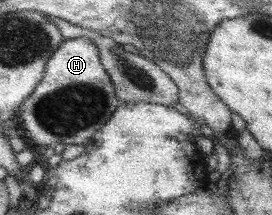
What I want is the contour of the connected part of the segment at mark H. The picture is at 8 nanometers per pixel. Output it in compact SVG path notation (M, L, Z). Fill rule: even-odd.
M92 39L63 40L47 60L40 82L20 105L26 136L51 150L56 144L87 145L121 102Z

